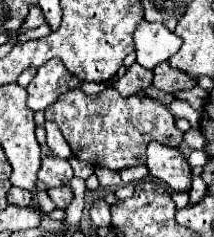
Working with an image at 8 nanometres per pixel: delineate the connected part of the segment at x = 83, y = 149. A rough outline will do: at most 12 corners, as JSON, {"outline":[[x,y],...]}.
{"outline":[[116,89],[62,93],[46,109],[78,159],[144,165],[182,131],[160,101]]}

